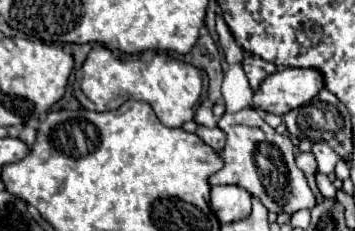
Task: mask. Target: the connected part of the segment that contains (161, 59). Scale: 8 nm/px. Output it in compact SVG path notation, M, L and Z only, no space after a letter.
M95 46L89 52L83 68L75 73L73 87L81 107L87 108L87 110L107 112L107 110L119 108L127 98L129 100L141 100L141 102L151 104L151 108L155 110L155 114L159 116L159 120L167 128L177 128L183 122L195 118L195 112L199 108L199 102L201 102L201 94L203 94L203 74L193 64L187 64L179 58L173 58L171 54L165 54L165 52L157 52L151 60L141 60L139 56L117 56L113 50L109 50L105 46Z

